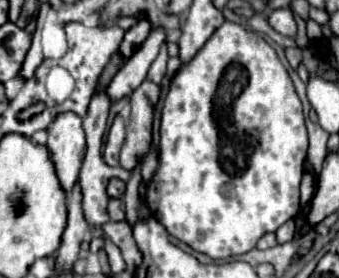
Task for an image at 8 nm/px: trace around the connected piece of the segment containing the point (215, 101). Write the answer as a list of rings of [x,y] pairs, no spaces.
[[[225,21],[211,37],[209,41],[199,49],[199,53],[185,63],[177,75],[171,81],[171,89],[165,97],[163,111],[161,111],[161,127],[159,127],[159,167],[153,175],[153,179],[147,183],[145,193],[145,205],[149,207],[151,215],[163,223],[169,235],[175,239],[187,243],[191,249],[209,255],[211,259],[229,259],[235,255],[243,255],[255,247],[255,243],[265,235],[277,231],[285,221],[295,219],[299,213],[299,183],[301,175],[305,171],[305,159],[307,159],[307,129],[305,119],[301,111],[301,101],[293,89],[293,83],[287,75],[287,69],[281,65],[277,53],[273,47],[263,41],[257,33],[247,31],[239,23]]]

